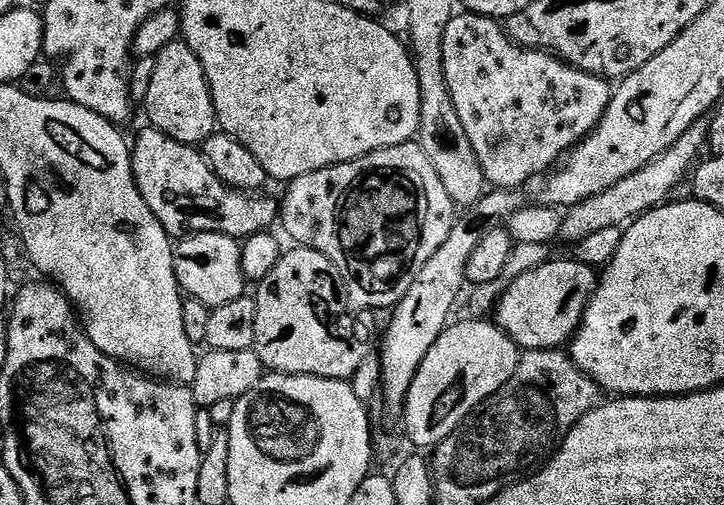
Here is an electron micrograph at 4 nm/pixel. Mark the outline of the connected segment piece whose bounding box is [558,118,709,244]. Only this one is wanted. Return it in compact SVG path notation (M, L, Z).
M700 119L674 142L658 158L654 158L646 166L610 186L608 190L602 190L582 202L578 202L572 208L563 213L564 221L558 233L559 239L565 240L568 244L580 244L583 240L588 240L591 236L596 236L599 232L608 232L611 228L623 229L629 222L637 220L644 212L651 208L658 208L669 199L668 196L680 183L685 183L686 177L695 169L701 159L700 151L705 151L708 138L707 119Z

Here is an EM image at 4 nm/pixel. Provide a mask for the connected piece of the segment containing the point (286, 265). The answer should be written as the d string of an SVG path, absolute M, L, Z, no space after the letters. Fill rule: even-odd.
M299 246L293 247L293 249L293 252L285 251L280 257L278 266L274 266L274 270L270 270L270 274L266 274L266 278L255 285L254 299L258 306L258 318L254 325L254 342L256 343L254 351L258 354L258 358L264 364L265 369L272 374L317 376L318 378L330 378L331 380L351 381L353 374L358 370L358 366L362 366L362 362L369 359L370 352L368 352L367 346L364 345L363 334L358 329L340 328L344 324L344 319L348 316L348 308L350 309L350 301L342 274L334 266L334 262L330 262L330 258L326 258L322 253L316 252L312 248L301 248Z

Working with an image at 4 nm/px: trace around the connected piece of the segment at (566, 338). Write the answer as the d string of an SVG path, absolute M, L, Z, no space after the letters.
M553 258L542 266L534 266L534 270L526 270L526 274L514 278L514 282L507 285L500 296L500 301L495 301L494 304L495 323L500 325L503 332L508 333L508 337L521 350L533 352L543 348L559 349L567 345L580 329L580 321L584 319L584 311L593 292L596 291L597 283L597 269L592 269L590 265L583 264L580 260Z

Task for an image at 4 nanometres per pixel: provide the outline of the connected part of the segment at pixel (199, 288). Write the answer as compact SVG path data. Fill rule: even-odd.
M194 232L173 247L174 274L185 297L202 302L208 308L226 306L246 294L246 281L242 274L241 241L235 236L217 232Z

